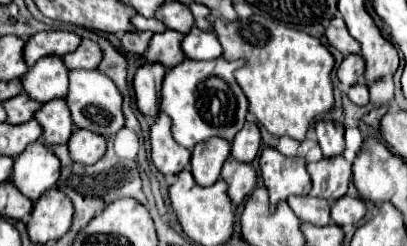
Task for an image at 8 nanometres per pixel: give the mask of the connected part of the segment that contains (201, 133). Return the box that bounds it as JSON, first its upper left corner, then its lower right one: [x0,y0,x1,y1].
[160,58,248,150]

